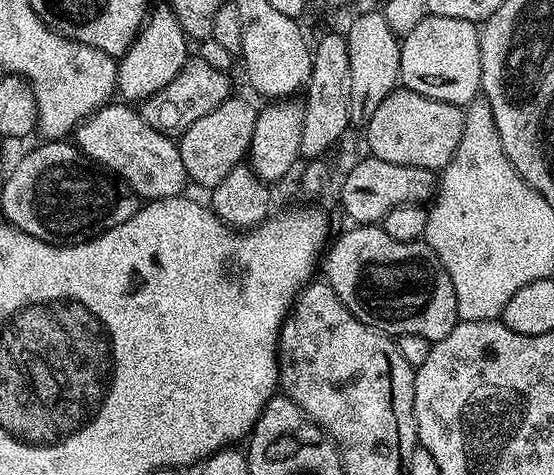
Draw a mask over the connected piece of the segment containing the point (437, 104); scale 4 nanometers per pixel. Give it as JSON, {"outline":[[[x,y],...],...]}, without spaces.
{"outline":[[[398,86],[374,110],[366,126],[368,148],[373,157],[398,166],[443,170],[456,157],[462,142],[465,109],[459,104],[431,100],[414,90]]]}

